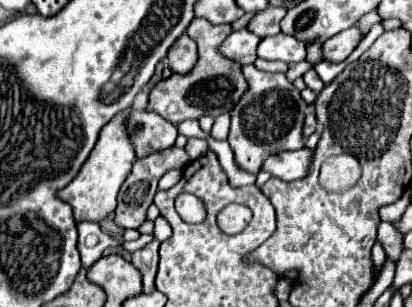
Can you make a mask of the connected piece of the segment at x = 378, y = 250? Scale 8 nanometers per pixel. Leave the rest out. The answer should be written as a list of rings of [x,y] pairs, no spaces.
[[[376,242],[372,248],[372,259],[375,265],[375,279],[376,279],[386,259],[385,251],[379,242]]]

